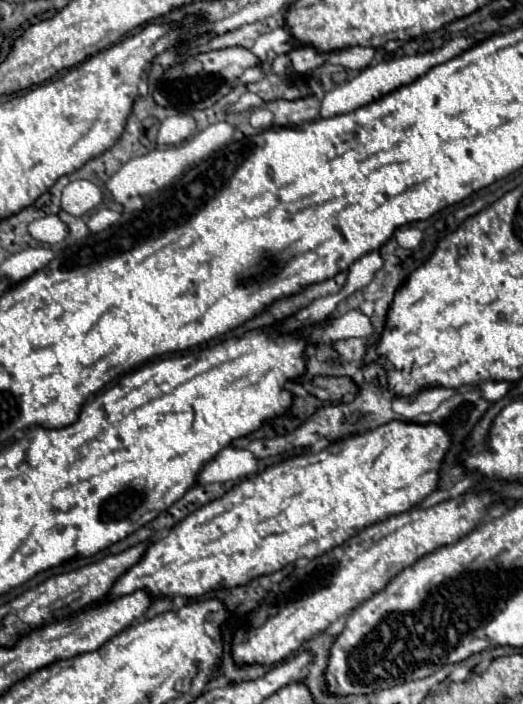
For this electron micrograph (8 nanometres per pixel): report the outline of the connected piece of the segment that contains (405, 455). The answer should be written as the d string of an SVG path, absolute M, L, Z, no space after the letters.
M393 420L379 428L367 430L365 434L335 442L313 456L293 456L269 466L267 470L233 486L223 498L213 500L189 514L173 526L165 538L149 544L141 560L115 580L103 602L121 598L123 594L133 594L135 590L151 594L151 600L175 596L191 600L207 594L209 590L243 586L263 574L273 574L299 558L315 558L353 538L371 524L411 510L425 496L437 490L437 472L445 452L451 446L447 430L447 426L439 424Z

